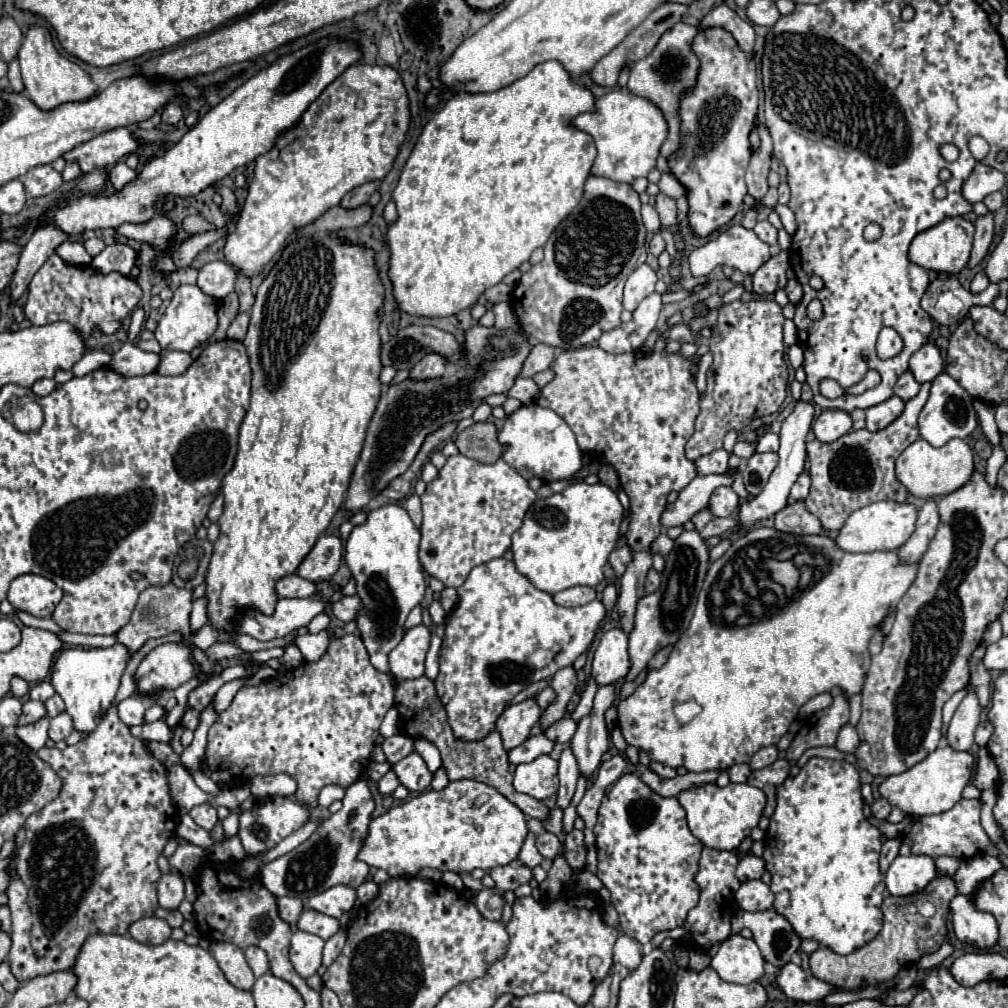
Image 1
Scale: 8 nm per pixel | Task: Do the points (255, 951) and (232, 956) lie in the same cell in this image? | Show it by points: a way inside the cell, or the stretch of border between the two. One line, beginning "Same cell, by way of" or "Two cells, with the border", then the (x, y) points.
Two cells, with the border (244, 949), (244, 955), (247, 964), (249, 965), (249, 968), (251, 968), (251, 970), (253, 971), (253, 974), (256, 976), (256, 978)

